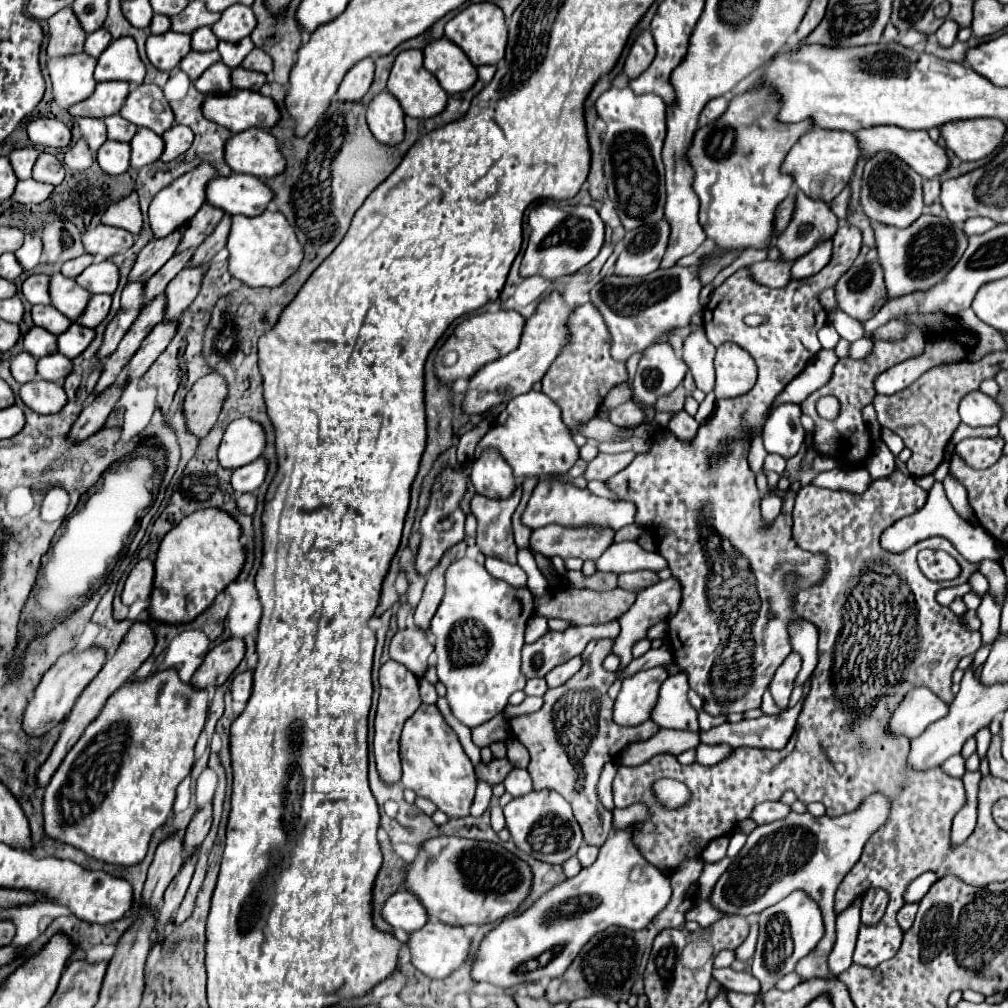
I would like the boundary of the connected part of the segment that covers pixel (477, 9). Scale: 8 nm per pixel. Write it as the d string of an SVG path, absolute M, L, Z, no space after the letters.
M471 3L467 9L459 11L447 25L445 25L445 37L449 37L455 45L459 45L469 61L479 65L495 65L505 57L507 47L507 25L503 11L495 3Z

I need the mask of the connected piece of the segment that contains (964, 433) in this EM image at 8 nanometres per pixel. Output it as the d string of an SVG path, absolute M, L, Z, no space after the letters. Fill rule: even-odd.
M961 423L957 427L951 442L957 445L961 440L967 439L967 437L995 437L997 435L997 427L967 427L965 423Z

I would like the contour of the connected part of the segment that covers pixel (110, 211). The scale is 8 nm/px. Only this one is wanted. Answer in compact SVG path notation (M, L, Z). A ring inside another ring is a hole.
M131 191L127 197L109 203L107 211L101 215L101 223L113 225L113 227L123 227L123 229L131 231L133 235L137 235L143 225L137 191Z

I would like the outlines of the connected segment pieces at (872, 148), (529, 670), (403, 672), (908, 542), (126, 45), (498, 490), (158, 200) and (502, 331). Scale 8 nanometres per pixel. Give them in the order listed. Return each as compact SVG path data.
M881 125L881 127L863 129L863 131L855 133L855 135L859 139L861 149L867 153L867 157L871 153L877 153L877 151L895 153L911 169L915 169L923 179L933 179L937 175L943 175L951 167L951 161L947 157L947 149L941 147L939 143L935 143L933 139L929 139L927 131L907 131L907 129L899 129L899 127L891 127L891 125Z
M611 621L605 625L575 625L565 631L547 631L535 643L523 647L521 671L527 679L545 677L553 667L565 663L567 659L581 655L591 639L617 637L619 623Z
M389 659L379 669L379 683L381 683L381 693L379 693L379 705L377 705L377 715L375 715L375 761L385 783L397 783L399 773L401 773L399 737L401 737L403 723L421 705L419 679L415 679L415 675L405 665Z
M935 481L933 489L929 491L929 499L925 503L925 507L909 517L903 517L899 519L897 523L893 523L889 529L885 529L881 533L881 547L889 553L903 553L907 551L911 545L915 545L917 541L923 541L927 537L933 537L933 535L941 535L945 539L949 539L953 543L953 547L969 561L969 563L979 563L981 559L999 559L999 553L995 549L995 543L993 539L987 535L987 531L979 525L971 527L967 521L963 521L951 507L949 499L945 497L945 491L943 491L943 483Z
M119 37L101 53L95 67L95 81L127 81L143 83L145 65L139 59L133 37Z
M487 449L473 463L471 483L479 495L485 495L489 499L509 499L517 489L511 467L495 449Z
M199 165L199 169L193 169L191 173L185 173L179 181L173 181L167 189L161 189L161 193L155 195L155 199L149 205L149 227L151 227L153 239L167 237L177 227L183 227L187 221L191 221L191 217L203 205L203 197L205 197L203 189L205 189L207 181L215 175L217 173L215 173L215 169L211 169L211 165Z
M497 311L497 313L481 313L481 315L473 315L471 319L465 319L463 323L459 323L453 331L453 335L443 343L443 347L437 353L437 359L441 359L447 351L455 351L457 353L457 363L451 367L439 367L439 363L435 363L435 377L441 385L451 385L455 383L459 377L471 379L483 365L509 355L521 339L521 331L525 327L525 321L519 313L515 311Z

